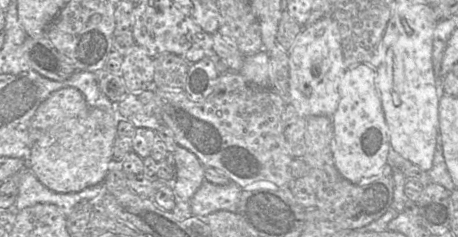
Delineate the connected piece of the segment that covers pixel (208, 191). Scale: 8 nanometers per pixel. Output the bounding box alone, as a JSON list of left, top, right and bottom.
[189,180,241,218]

